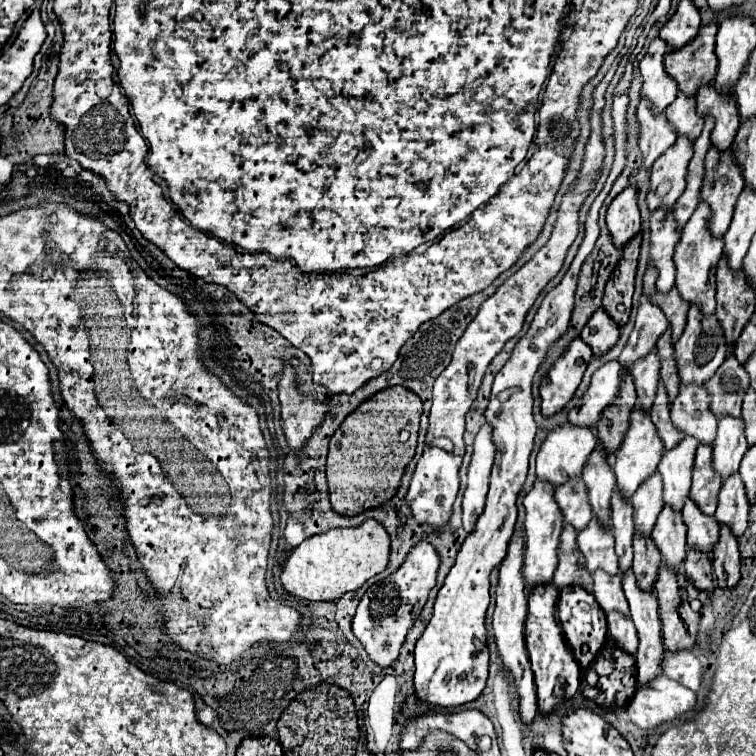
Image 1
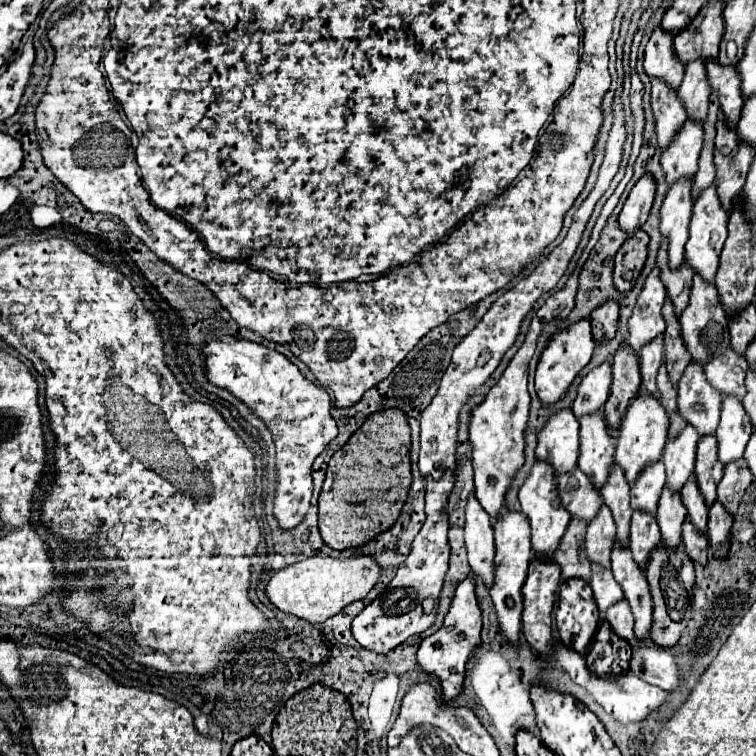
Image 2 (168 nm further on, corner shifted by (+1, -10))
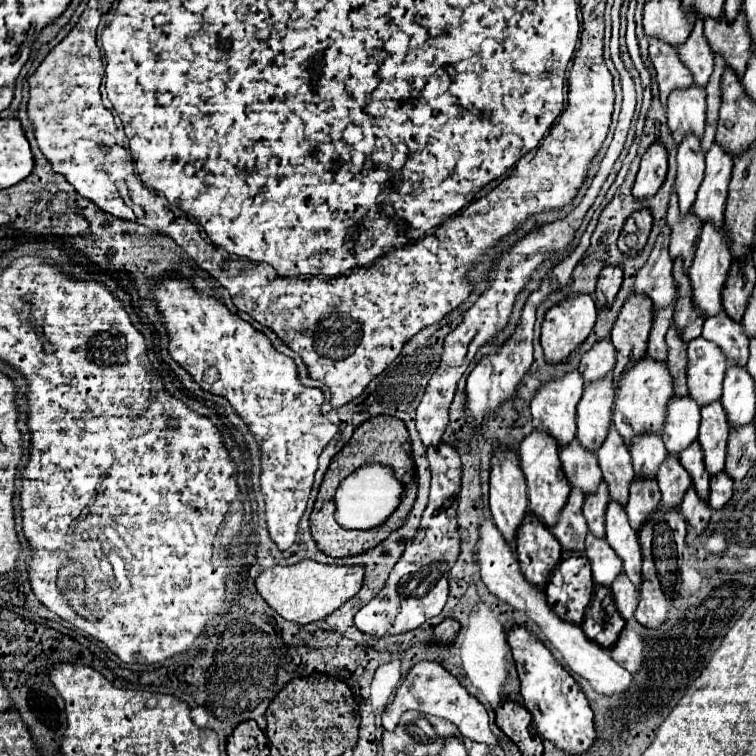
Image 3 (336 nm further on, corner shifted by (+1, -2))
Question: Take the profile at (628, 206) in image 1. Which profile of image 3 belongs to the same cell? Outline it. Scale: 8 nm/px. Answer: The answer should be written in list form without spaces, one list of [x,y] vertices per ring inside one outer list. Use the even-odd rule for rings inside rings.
[[[654,142],[642,156],[640,172],[636,176],[636,184],[632,188],[634,198],[650,198],[658,192],[668,172],[668,150],[662,142]]]

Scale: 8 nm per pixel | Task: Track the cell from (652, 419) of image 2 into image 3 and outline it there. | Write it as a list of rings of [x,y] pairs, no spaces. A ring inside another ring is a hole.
[[[644,356],[630,370],[626,370],[622,374],[622,378],[618,382],[618,390],[616,390],[612,422],[626,444],[630,444],[632,436],[636,436],[636,434],[662,430],[670,394],[672,394],[672,382],[670,382],[670,372],[666,370],[666,362]]]

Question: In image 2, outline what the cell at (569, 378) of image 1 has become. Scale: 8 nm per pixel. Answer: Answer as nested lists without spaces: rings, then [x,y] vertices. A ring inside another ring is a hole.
[[[590,318],[576,322],[574,326],[556,332],[552,336],[552,342],[548,348],[542,352],[538,368],[536,368],[536,394],[542,400],[544,406],[550,406],[558,400],[562,400],[572,384],[572,380],[580,374],[580,370],[590,362],[592,352],[594,352],[594,338],[590,334]]]

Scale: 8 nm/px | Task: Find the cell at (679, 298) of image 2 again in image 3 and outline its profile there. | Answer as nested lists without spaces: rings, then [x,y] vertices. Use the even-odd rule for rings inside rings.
[[[672,194],[672,198],[670,198],[668,226],[672,228],[670,256],[684,258],[684,268],[688,270],[692,260],[694,260],[696,242],[698,242],[702,224],[698,222],[698,218],[694,218],[692,210],[690,210],[690,214],[686,214],[686,218],[682,218],[682,214],[678,214],[678,196],[676,194]]]

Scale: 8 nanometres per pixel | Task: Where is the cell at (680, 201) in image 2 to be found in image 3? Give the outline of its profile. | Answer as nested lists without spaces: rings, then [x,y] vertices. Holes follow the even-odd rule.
[[[686,134],[686,142],[678,146],[678,176],[676,176],[676,192],[680,200],[680,214],[686,214],[694,204],[698,186],[704,178],[704,150],[700,146],[700,138],[694,134]]]

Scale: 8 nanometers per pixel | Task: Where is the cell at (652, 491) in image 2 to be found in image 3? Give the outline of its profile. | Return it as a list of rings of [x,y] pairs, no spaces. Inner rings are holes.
[[[642,434],[642,438],[634,438],[634,446],[630,446],[634,472],[644,478],[656,476],[658,466],[666,458],[666,448],[660,434]]]

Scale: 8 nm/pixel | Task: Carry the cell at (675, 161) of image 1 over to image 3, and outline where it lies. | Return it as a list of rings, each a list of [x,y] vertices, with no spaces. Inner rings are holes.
[[[688,86],[686,90],[674,90],[666,102],[668,126],[676,144],[680,144],[686,132],[694,132],[702,138],[704,118],[706,118],[706,92],[698,86]]]

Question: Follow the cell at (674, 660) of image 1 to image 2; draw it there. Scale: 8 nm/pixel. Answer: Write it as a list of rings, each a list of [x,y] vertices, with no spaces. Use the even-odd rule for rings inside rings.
[[[658,646],[636,648],[630,660],[630,672],[668,692],[680,688],[680,670],[674,662],[674,656]]]

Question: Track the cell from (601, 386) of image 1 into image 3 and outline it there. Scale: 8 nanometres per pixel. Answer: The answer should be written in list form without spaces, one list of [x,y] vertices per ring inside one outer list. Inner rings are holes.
[[[602,340],[582,354],[578,370],[582,372],[586,382],[592,382],[604,378],[614,368],[614,364],[616,364],[616,350],[612,342]]]

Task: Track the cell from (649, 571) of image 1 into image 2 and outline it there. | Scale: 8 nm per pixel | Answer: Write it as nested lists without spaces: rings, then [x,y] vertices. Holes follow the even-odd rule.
[[[634,512],[630,528],[630,550],[640,570],[646,570],[650,554],[658,548],[658,544],[660,544],[660,534],[658,534],[656,516]]]

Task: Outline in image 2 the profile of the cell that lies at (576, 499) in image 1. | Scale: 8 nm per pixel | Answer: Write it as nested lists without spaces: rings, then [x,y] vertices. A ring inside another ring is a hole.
[[[578,468],[558,476],[558,496],[562,500],[562,506],[584,522],[590,522],[602,506],[602,496]]]

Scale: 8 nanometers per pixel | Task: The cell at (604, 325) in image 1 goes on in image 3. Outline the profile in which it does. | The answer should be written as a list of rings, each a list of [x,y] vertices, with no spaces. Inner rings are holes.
[[[606,266],[602,268],[600,272],[600,278],[598,278],[598,286],[596,286],[596,302],[600,308],[604,306],[610,306],[622,286],[622,268],[618,266]]]

